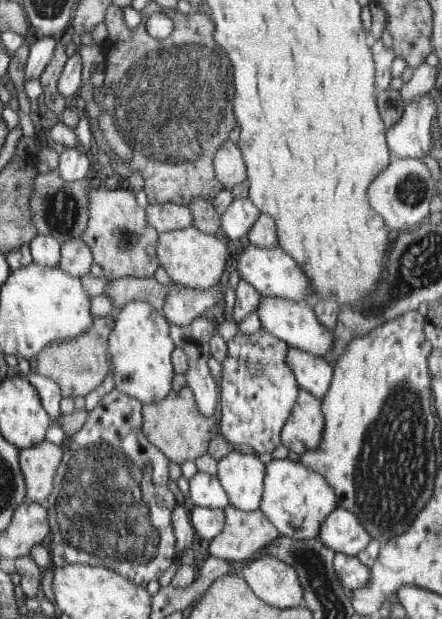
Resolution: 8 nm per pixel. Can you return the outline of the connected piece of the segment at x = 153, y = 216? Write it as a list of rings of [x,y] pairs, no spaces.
[[[155,202],[153,205],[147,206],[147,219],[161,234],[189,227],[192,225],[193,216],[188,205]]]

